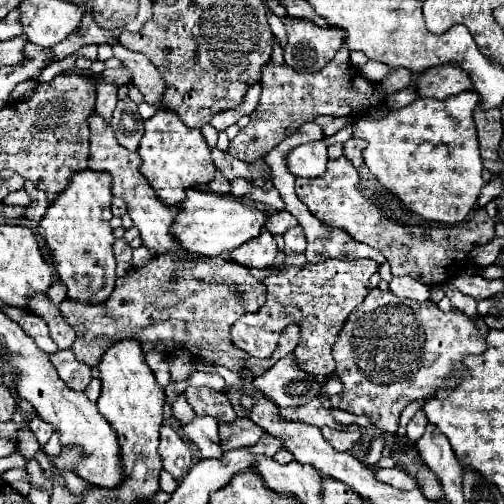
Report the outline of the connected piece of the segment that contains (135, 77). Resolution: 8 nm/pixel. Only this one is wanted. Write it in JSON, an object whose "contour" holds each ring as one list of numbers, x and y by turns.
{"contour":[[112,43,112,47,114,47,114,57,118,57,124,63,124,67,132,71,132,83,140,89,140,93,144,95,144,101,162,109,160,99,166,91,166,83,164,79,160,79,160,73,148,61,148,57,142,53,124,49,118,43]]}

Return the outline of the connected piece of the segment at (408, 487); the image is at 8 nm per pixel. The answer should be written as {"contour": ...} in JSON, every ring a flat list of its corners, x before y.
{"contour":[[392,467,392,469,376,469,374,471,376,479,380,479,382,483,388,483,396,489,402,489,402,491,412,491,414,487,418,487,418,483,414,481,414,477,410,477,408,473]]}

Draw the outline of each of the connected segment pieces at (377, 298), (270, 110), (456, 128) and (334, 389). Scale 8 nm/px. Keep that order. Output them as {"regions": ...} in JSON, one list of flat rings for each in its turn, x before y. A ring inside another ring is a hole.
{"regions":[[[374,289,366,295,366,299,356,307,356,321,346,321,344,329,340,331,332,355,336,361,336,375,344,383,344,393,340,401,340,409,354,413,354,415,366,415,376,425,376,429,386,433,398,431,398,417,402,409,428,395,436,395,442,391,452,391,460,383,460,375,464,371,462,359,470,353,482,353,486,351,486,335,488,327,484,323,484,317,470,319,464,313,450,311,442,313,436,303,432,301,410,301,410,299,398,299,392,295,392,291,380,291],[450,373,456,373,454,379,448,379]],[[340,47,332,63,318,73,298,73,288,65,268,63,262,69,262,95,256,111,250,115,252,121,230,141,228,153,244,163,262,159,272,147,282,143,286,137,296,133,306,121,314,121,318,115,362,115,382,105,382,89,366,81,356,67,350,63,348,47]],[[464,91,444,101,418,97,378,121,364,117,354,123,354,135,368,141,364,161,370,173,422,219,456,225,474,209,484,185,478,135,472,121,476,105,478,95,474,91]],[[330,375,330,377,322,383,322,391,324,391,328,397,332,397,332,395,340,395,340,391,342,391,342,383,340,383,340,379,338,379,336,375]]]}

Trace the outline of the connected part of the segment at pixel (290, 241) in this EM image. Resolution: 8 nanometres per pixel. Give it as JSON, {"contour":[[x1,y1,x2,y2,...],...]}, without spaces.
{"contour":[[300,225,296,227,290,227,286,233,284,233,284,253,286,257,290,255,298,255,306,249,306,237,304,237,304,229]]}

